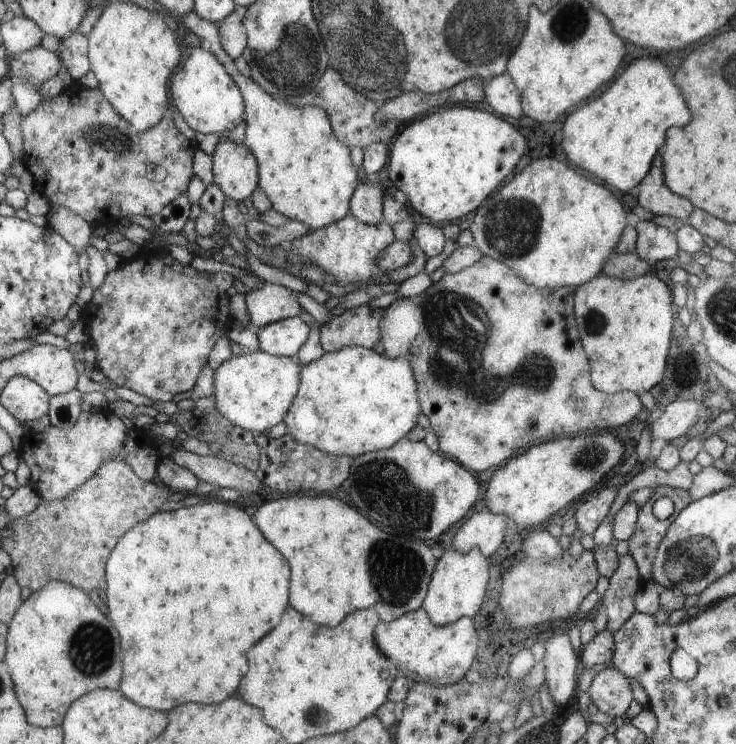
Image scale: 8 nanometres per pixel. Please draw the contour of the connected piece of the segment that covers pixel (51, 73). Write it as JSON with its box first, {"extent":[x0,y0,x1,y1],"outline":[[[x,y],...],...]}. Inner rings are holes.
{"extent":[7,45,62,84],"outline":[[[42,45],[21,53],[10,54],[10,56],[7,61],[9,76],[19,82],[34,78],[41,84],[56,77],[61,70],[62,62],[58,54]]]}

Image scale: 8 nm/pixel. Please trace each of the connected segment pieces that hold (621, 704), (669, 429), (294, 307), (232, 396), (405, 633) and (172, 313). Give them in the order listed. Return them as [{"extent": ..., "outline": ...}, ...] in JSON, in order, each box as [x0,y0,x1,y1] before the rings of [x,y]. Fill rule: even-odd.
[{"extent":[587,667,634,718],"outline":[[[607,667],[595,674],[587,691],[591,702],[610,718],[622,716],[634,700],[630,681],[617,668]]]},{"extent":[649,399,704,443],"outline":[[[690,399],[668,403],[658,411],[653,423],[649,425],[651,440],[662,438],[667,443],[676,443],[704,413],[704,402]]]},{"extent":[245,283,306,330],"outline":[[[267,283],[260,290],[247,292],[245,302],[253,330],[277,320],[300,317],[306,314],[296,292],[282,285]]]},{"extent":[214,351,301,433],"outline":[[[248,351],[242,356],[233,356],[225,361],[214,373],[214,398],[217,409],[235,425],[250,432],[267,433],[270,428],[280,424],[289,413],[294,397],[301,388],[301,364],[296,364],[292,357],[269,355],[264,351]]]},{"extent":[378,608,478,687],"outline":[[[420,608],[414,612],[403,614],[398,618],[398,622],[390,622],[378,626],[378,646],[398,662],[398,670],[402,675],[412,679],[414,682],[430,683],[435,687],[453,685],[465,678],[470,670],[472,662],[476,660],[476,650],[478,650],[478,634],[476,626],[468,617],[460,618],[448,626],[438,626],[430,618],[428,612]]]},{"extent":[79,255,232,402],"outline":[[[170,255],[167,256],[150,256],[150,258],[142,258],[142,256],[135,256],[130,259],[122,258],[119,265],[115,270],[108,271],[106,275],[106,280],[93,292],[91,300],[87,303],[84,308],[80,309],[79,320],[82,321],[88,328],[91,327],[91,334],[88,334],[87,345],[93,346],[96,350],[95,354],[95,368],[110,380],[114,382],[116,386],[121,386],[124,390],[125,388],[130,388],[138,394],[144,394],[148,396],[152,401],[156,402],[168,402],[175,401],[179,394],[185,394],[189,390],[192,390],[196,386],[197,378],[200,376],[202,369],[206,366],[208,362],[208,354],[212,350],[212,346],[222,338],[222,336],[227,336],[228,328],[230,326],[230,318],[228,314],[224,316],[222,310],[230,310],[228,304],[228,294],[226,294],[226,288],[232,286],[232,276],[228,273],[205,273],[204,271],[196,270],[192,268],[190,264],[178,262],[175,258]]]}]

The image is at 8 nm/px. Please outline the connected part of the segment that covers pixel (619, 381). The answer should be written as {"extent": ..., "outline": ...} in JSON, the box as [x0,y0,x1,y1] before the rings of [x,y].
{"extent":[573,272,676,394],"outline":[[[652,272],[633,279],[615,279],[610,275],[597,274],[592,280],[576,288],[573,309],[576,311],[581,343],[589,358],[594,388],[608,394],[622,391],[642,394],[654,388],[664,378],[666,360],[672,348],[673,330],[676,325],[670,288],[664,284],[664,281],[652,276]]]}

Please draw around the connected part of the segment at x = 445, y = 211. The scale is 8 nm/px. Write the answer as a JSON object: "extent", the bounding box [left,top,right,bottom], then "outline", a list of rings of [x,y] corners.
{"extent":[386,106,526,222],"outline":[[[466,106],[446,108],[429,117],[412,121],[389,145],[386,165],[391,185],[408,196],[407,204],[412,209],[434,222],[458,220],[478,210],[494,191],[506,183],[506,178],[514,174],[516,164],[526,150],[526,140],[512,124],[486,110]]]}

